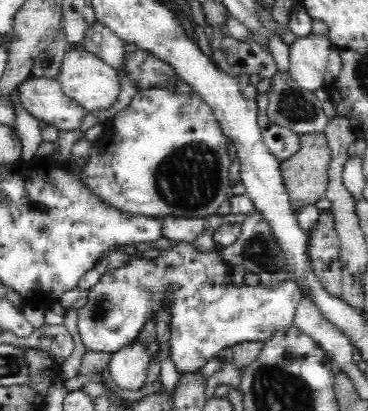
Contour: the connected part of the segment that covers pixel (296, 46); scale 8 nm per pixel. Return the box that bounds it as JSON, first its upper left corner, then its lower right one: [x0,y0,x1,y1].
[288,32,331,92]

